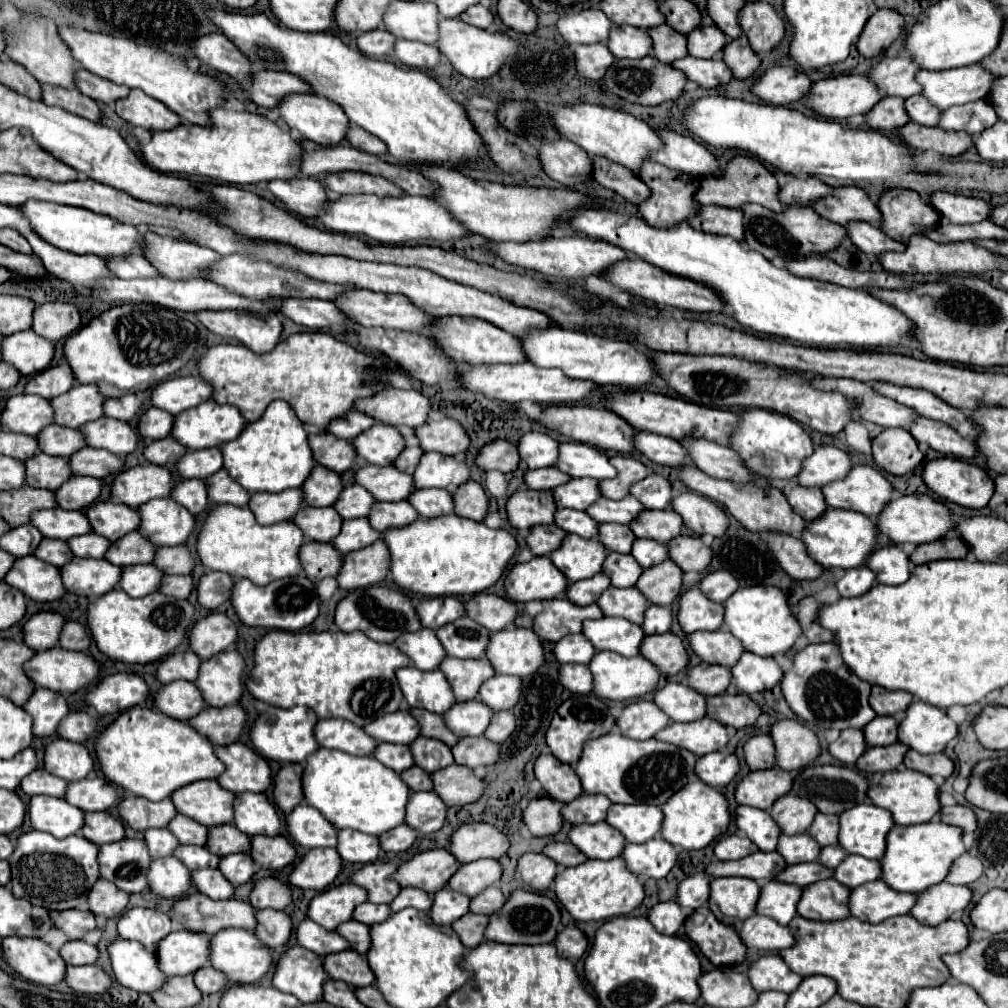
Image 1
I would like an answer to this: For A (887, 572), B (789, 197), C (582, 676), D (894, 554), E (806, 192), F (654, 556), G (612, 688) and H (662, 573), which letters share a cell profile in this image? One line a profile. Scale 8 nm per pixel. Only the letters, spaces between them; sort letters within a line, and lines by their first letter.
A D
B E
C
F
G
H

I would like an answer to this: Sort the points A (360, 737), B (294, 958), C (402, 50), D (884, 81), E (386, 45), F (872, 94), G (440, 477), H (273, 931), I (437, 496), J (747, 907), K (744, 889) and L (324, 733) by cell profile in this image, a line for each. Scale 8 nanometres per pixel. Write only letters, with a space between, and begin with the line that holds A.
A L
B
C
D
E
F
G
H
I
J K

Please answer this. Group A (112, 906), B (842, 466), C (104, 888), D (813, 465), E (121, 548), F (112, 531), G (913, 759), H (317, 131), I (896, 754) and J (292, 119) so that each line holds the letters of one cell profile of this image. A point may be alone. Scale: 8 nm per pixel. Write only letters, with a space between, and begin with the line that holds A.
A C
B D
E
F
G
H J
I

